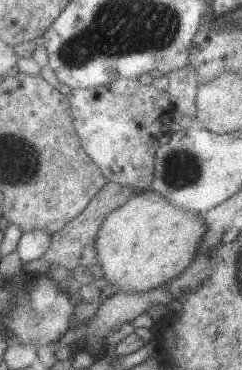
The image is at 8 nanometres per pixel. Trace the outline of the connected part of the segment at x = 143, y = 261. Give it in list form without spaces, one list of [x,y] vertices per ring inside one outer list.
[[[153,190],[139,192],[128,204],[116,209],[107,219],[98,237],[98,252],[105,278],[125,293],[147,293],[166,286],[196,264],[208,234],[206,216],[174,206],[166,197]]]

